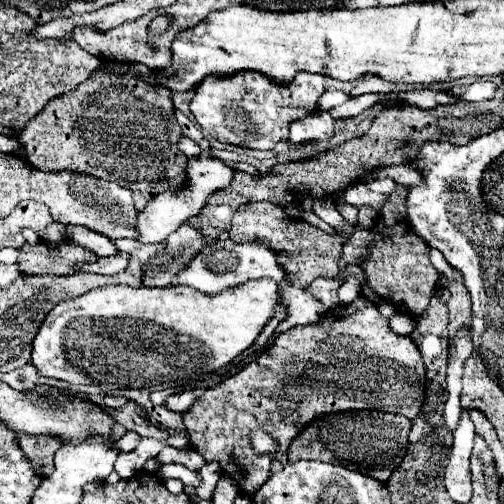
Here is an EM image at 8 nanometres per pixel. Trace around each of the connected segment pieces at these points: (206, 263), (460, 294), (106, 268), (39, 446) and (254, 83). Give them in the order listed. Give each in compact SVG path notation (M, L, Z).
M217 240L211 246L205 246L181 272L177 272L173 284L185 284L191 286L203 294L217 294L235 286L241 286L255 278L273 278L277 284L285 282L285 274L281 268L277 268L275 254L261 242L253 244L235 244L233 240Z
M453 268L453 280L447 282L445 288L449 288L451 292L447 306L449 306L449 316L451 316L449 336L453 336L453 328L461 328L461 324L471 322L471 296L469 296L469 290L465 288L461 272L455 268Z
M111 256L111 258L99 258L99 262L95 264L89 264L85 268L79 268L83 272L95 272L95 274L103 274L103 276L113 276L113 274L119 274L127 268L129 260L123 258L123 256Z
M29 436L27 440L21 438L19 442L19 448L31 460L39 476L47 476L49 472L53 472L53 454L61 448L61 440L47 436Z
M235 72L231 76L207 76L195 90L193 100L189 102L189 110L195 120L217 140L225 144L237 144L243 148L271 150L279 140L289 138L289 124L297 118L305 118L307 114L317 110L317 100L325 92L325 76L313 72L297 72L297 76L289 84L277 84L269 76L261 72Z

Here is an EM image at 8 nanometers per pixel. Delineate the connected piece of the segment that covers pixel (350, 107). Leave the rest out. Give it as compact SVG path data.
M361 94L361 96L353 96L345 104L337 106L337 108L331 108L329 114L333 118L349 118L349 116L361 114L365 108L369 108L373 104L381 104L383 106L383 96L381 94Z

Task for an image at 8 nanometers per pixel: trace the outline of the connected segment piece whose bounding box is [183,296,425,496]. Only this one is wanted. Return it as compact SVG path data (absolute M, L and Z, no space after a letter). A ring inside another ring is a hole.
M357 296L349 306L337 306L335 310L329 310L321 322L309 326L293 326L287 332L279 332L275 340L277 342L267 348L257 360L247 364L235 376L207 390L183 414L191 448L197 450L205 460L217 460L221 464L221 470L231 476L249 496L257 492L257 488L267 480L269 464L273 460L287 464L287 448L293 436L297 436L297 432L301 432L301 428L315 416L339 410L385 410L403 414L413 420L423 406L425 366L419 350L409 336L399 336L391 330L389 318L383 316L369 298ZM279 340L295 340L295 350L291 344ZM253 430L271 434L277 442L277 454L259 456L251 448L249 440L249 434Z

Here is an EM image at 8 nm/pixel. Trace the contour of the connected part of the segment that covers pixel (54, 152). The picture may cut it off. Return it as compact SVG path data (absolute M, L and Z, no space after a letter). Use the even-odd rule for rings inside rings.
M115 62L115 66L123 74L99 66L75 90L53 98L29 120L19 140L35 168L43 172L81 172L117 182L133 192L135 208L143 210L157 194L185 188L187 156L177 148L181 126L175 120L169 88L147 82L145 78L155 76L155 72L145 64Z

